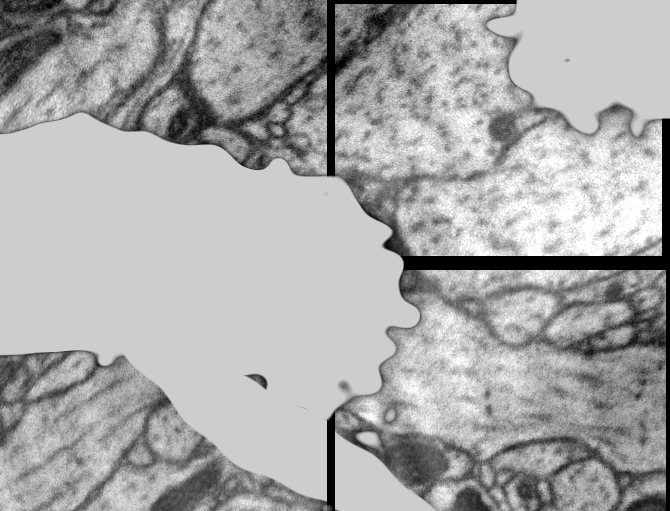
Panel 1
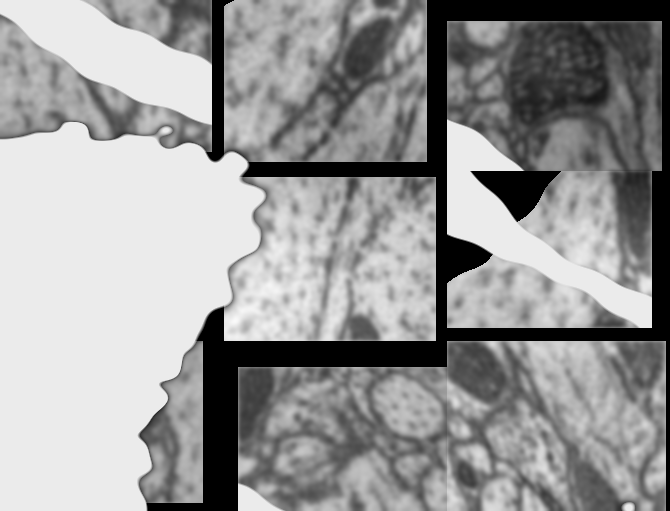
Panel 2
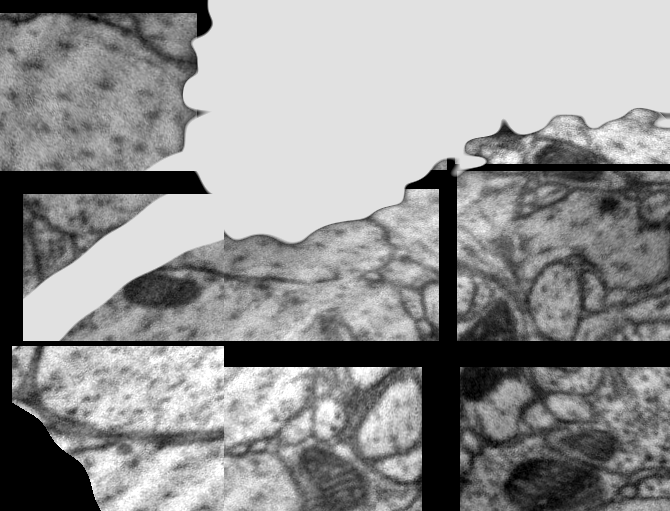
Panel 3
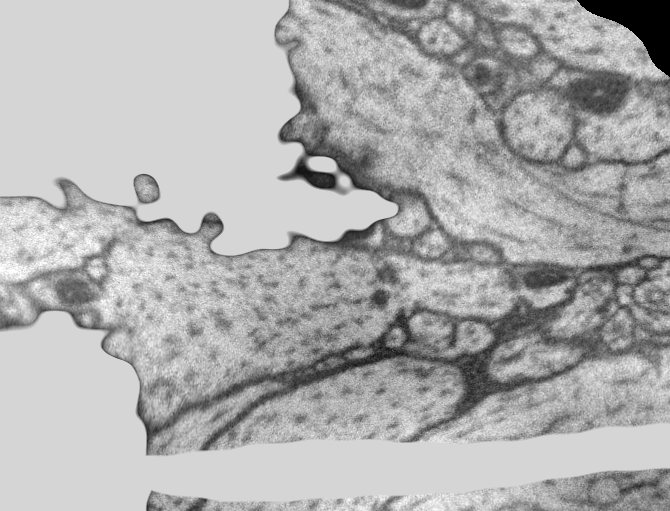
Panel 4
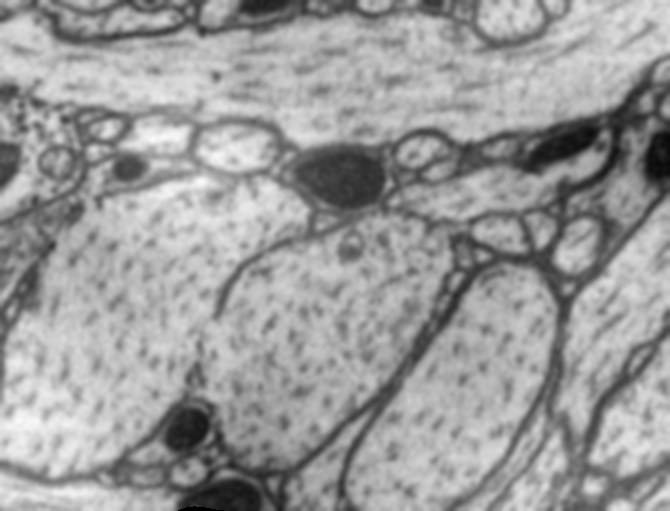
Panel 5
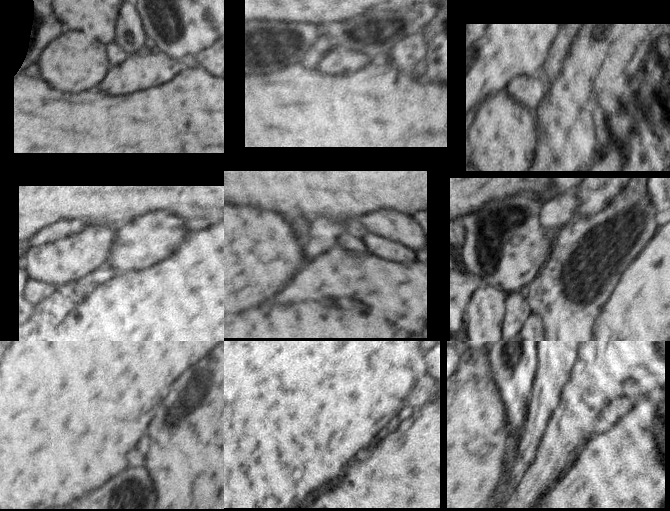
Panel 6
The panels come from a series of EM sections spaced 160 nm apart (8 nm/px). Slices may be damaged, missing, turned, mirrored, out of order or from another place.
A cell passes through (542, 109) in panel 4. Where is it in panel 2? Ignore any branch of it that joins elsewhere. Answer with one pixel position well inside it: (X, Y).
(406, 406)

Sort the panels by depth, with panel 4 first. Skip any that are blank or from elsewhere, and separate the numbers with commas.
4, 5, 1, 6, 3, 2

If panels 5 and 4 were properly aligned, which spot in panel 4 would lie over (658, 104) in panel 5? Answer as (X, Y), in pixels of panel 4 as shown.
(614, 281)

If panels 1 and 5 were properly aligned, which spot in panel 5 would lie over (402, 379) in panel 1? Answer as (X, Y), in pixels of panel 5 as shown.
(313, 79)

